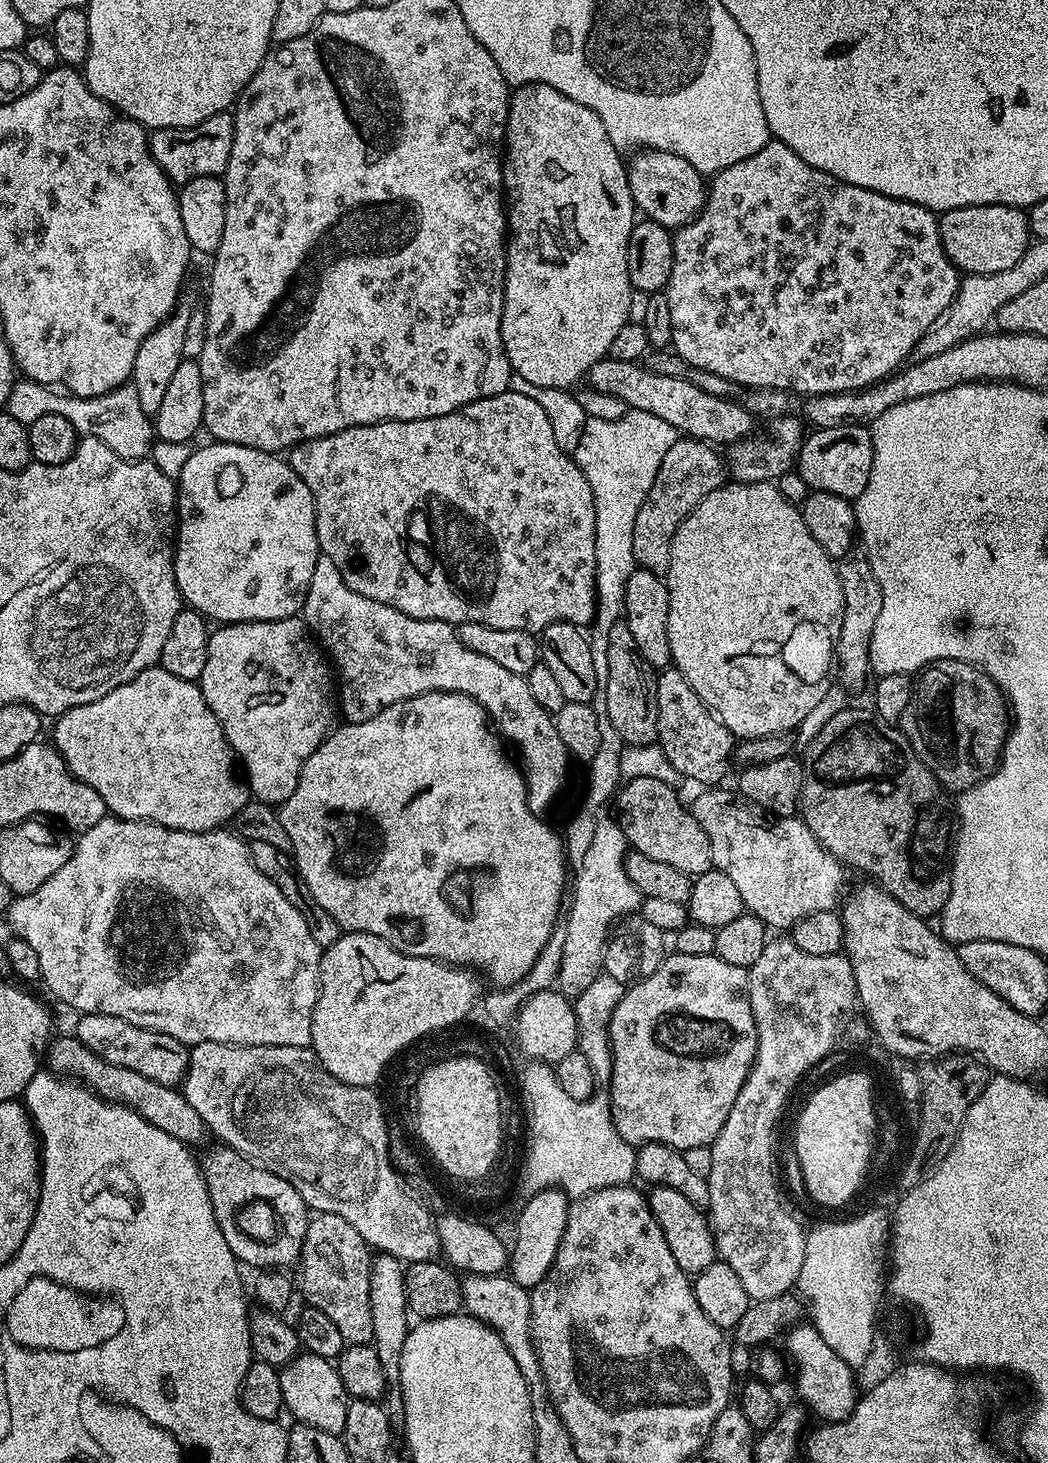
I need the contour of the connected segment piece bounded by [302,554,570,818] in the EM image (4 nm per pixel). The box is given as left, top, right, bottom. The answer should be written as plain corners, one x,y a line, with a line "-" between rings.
323,554
316,560
314,574
310,577
302,619
308,625
309,633
319,641
334,665
334,672
338,677
338,712
347,723
366,722
394,702
409,700
427,692
461,692
473,696
488,713
488,719
497,733
520,751
520,756
524,759
522,771
524,782
528,785
530,810
541,818
549,815
547,812
551,810
552,803
563,794
564,787
568,784
570,753
558,734
553,713
538,706
534,694
530,694
530,686
525,677
510,674
510,670
498,666
498,662
491,658
474,654
474,650
466,650
456,636
456,628
451,624
441,620
410,618
388,604
374,602
374,598
366,598
350,590
342,574
338,574
338,566
334,566
334,562
330,562
330,558

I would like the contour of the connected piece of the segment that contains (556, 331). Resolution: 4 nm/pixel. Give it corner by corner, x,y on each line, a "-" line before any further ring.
521,84
511,93
508,101
508,134
504,154
504,174
506,177
506,219
508,222
508,265
506,266
506,282
504,283
504,305
502,306
502,346
506,350
506,358
510,362
516,376
526,378
526,382
539,388
571,389
587,377
590,366
594,362
605,359
611,353
614,338
618,338
618,330
629,323
628,315
634,289
630,282
630,274
626,270
626,254
632,226
638,219
638,209
630,194
628,185
628,168
623,160
621,149
610,142
610,134
606,134
606,126
602,126
602,118
590,110
590,106
582,106
582,102
574,102
574,98
566,98
562,90
554,90
554,86
545,84

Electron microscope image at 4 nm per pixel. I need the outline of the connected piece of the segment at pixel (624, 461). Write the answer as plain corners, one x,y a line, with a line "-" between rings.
628,410
625,413
625,416
620,416
617,420
603,420
595,414
589,415
586,426
582,430
582,442
574,453
576,465
582,470
582,474
586,474
586,480
590,482
594,494
598,607
594,621
597,637
592,640
592,653
594,674
598,674
598,690
594,690
591,705
594,714
598,714
598,730
602,734
602,742
598,742
598,751
586,764
588,785
584,788
584,801
581,802
580,808
573,810
568,825
562,828
568,863
572,866
580,865
582,858
586,858
586,850
589,849
590,841
594,838
594,826
598,819
596,804
606,803
611,796
613,799
622,784
620,763
626,745
618,730
614,730
614,722
610,722
610,714
606,714
607,639
614,625
621,623
628,579
638,567
634,558
634,518
638,518
638,510
642,510
642,502
646,502
646,494
650,494
650,486
654,486
658,466
662,466
666,452
678,439
676,428
662,418
654,418
654,414
635,410

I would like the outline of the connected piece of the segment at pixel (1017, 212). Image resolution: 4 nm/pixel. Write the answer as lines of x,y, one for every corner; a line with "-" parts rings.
1010,204
962,206
939,213
940,237
948,261
961,273
994,274
1010,270
1028,249
1030,233
1025,209

